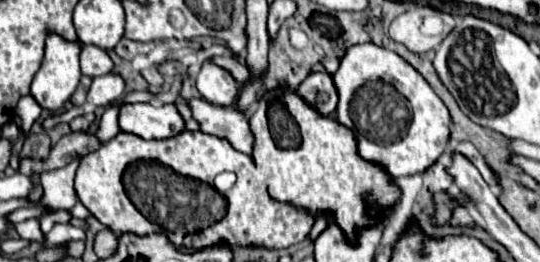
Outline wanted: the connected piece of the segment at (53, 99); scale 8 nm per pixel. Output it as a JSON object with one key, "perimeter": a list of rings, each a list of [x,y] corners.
{"perimeter":[[[49,35],[47,37],[47,45],[45,45],[45,57],[43,63],[39,67],[39,71],[33,77],[31,83],[31,97],[47,111],[59,111],[69,97],[73,95],[73,91],[79,85],[81,79],[81,71],[79,71],[79,53],[81,53],[81,43],[79,41],[63,41],[59,35]]]}

